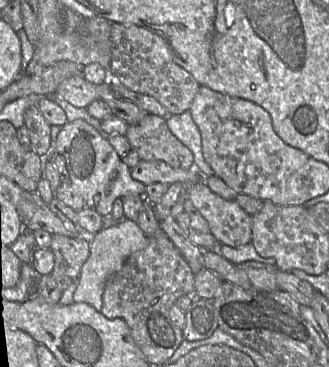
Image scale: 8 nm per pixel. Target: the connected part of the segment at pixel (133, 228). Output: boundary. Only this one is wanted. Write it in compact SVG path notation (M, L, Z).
M121 219L94 235L90 235L90 255L83 265L73 294L74 303L87 303L101 311L103 294L109 279L117 273L134 253L145 249L149 238L140 229L135 221Z

